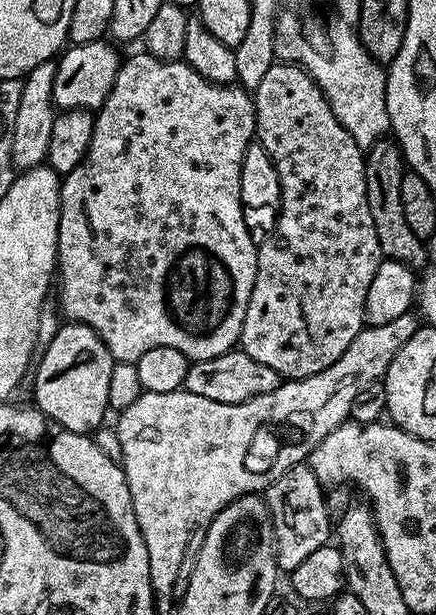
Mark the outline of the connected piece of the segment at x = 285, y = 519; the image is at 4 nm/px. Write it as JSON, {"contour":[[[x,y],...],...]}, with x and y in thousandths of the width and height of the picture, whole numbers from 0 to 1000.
{"contour":[[[702,753],[661,759],[661,766],[651,766],[642,779],[626,782],[606,798],[606,813],[628,847],[628,901],[649,933],[661,935],[688,922],[716,896],[759,885],[761,841],[757,847],[757,828],[739,802],[745,802],[743,792]]]}

